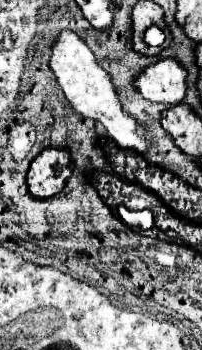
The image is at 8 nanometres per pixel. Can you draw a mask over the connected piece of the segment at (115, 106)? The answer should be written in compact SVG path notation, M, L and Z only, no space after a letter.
M61 30L53 48L51 48L51 60L49 66L55 74L55 80L59 88L63 90L65 98L73 106L75 112L81 116L93 118L101 122L107 130L107 136L123 150L135 150L139 154L145 154L149 148L147 132L143 126L139 126L123 108L119 102L119 96L111 84L109 74L97 64L93 52L87 48L87 44L73 32L73 30Z

